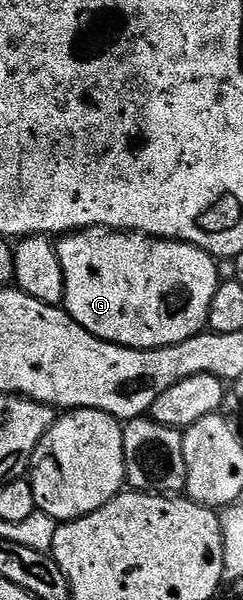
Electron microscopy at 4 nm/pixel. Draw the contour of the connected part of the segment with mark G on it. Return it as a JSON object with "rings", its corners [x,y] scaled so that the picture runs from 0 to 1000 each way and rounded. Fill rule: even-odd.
{"rings":[[[366,378],[358,382],[317,382],[259,393],[230,405],[230,420],[255,435],[255,455],[272,468],[255,510],[280,520],[284,528],[305,535],[321,535],[321,542],[337,542],[337,548],[354,548],[387,562],[428,565],[444,572],[477,572],[494,578],[547,578],[572,585],[626,585],[642,578],[695,578],[827,557],[856,537],[864,502],[881,502],[881,488],[909,475],[897,448],[889,447],[893,433],[877,427],[848,423],[827,412],[745,405],[716,398],[630,398],[617,392],[465,385],[440,378]]]}

